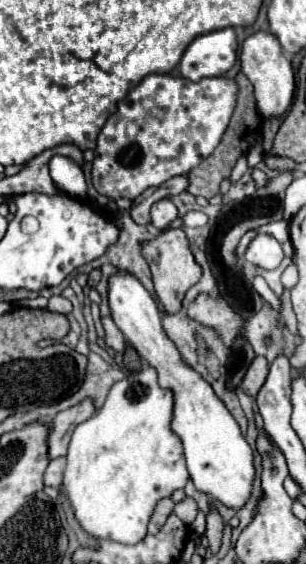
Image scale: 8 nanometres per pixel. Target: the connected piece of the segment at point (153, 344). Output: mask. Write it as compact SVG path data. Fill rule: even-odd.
M118 269L108 279L108 305L114 323L124 333L126 341L138 351L138 355L158 371L160 385L174 393L174 421L172 431L182 439L184 455L188 463L188 473L202 493L216 499L226 507L242 507L252 491L254 465L252 449L246 443L238 423L216 397L212 387L190 367L184 365L178 349L166 337L160 309L154 297L146 291L140 279L126 271Z

